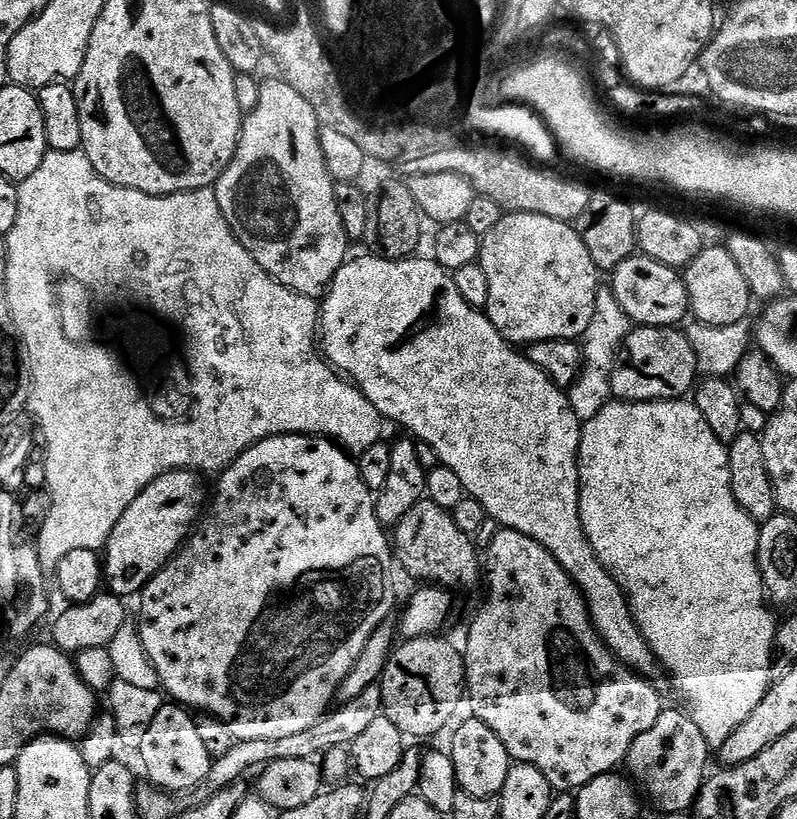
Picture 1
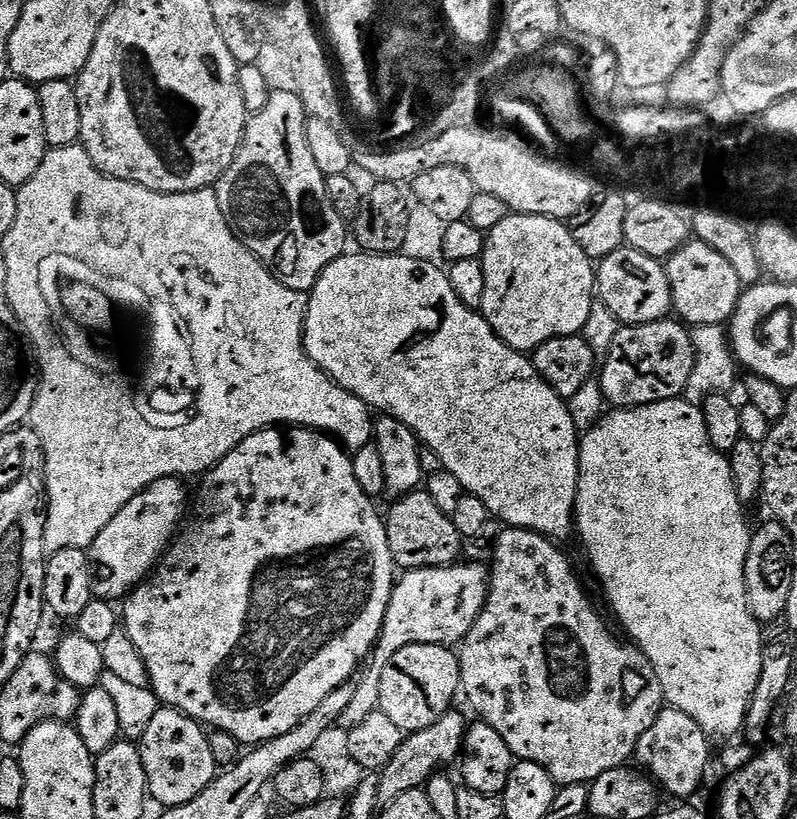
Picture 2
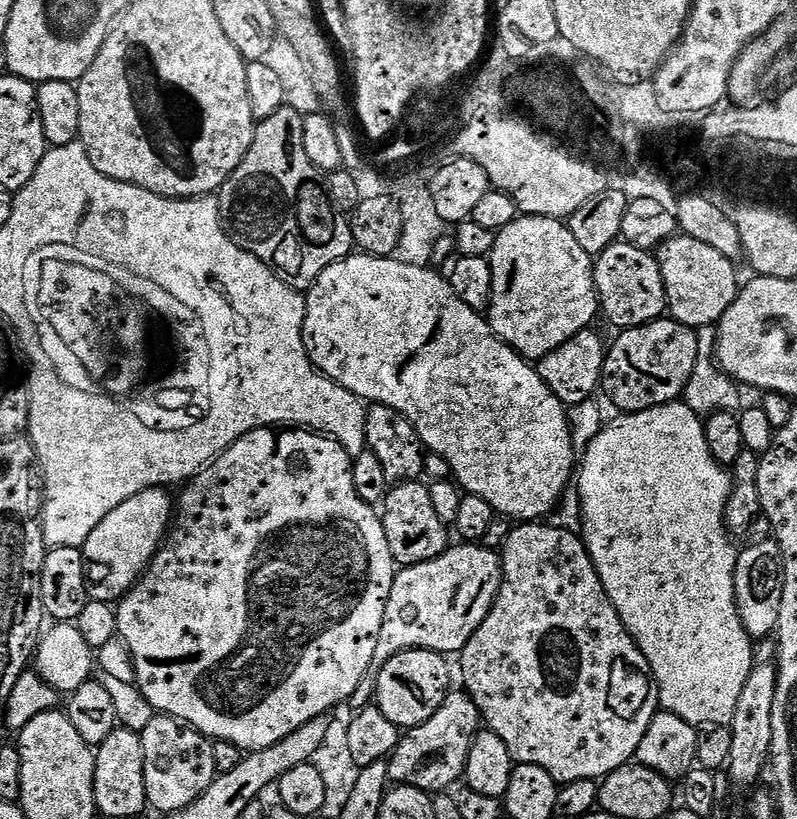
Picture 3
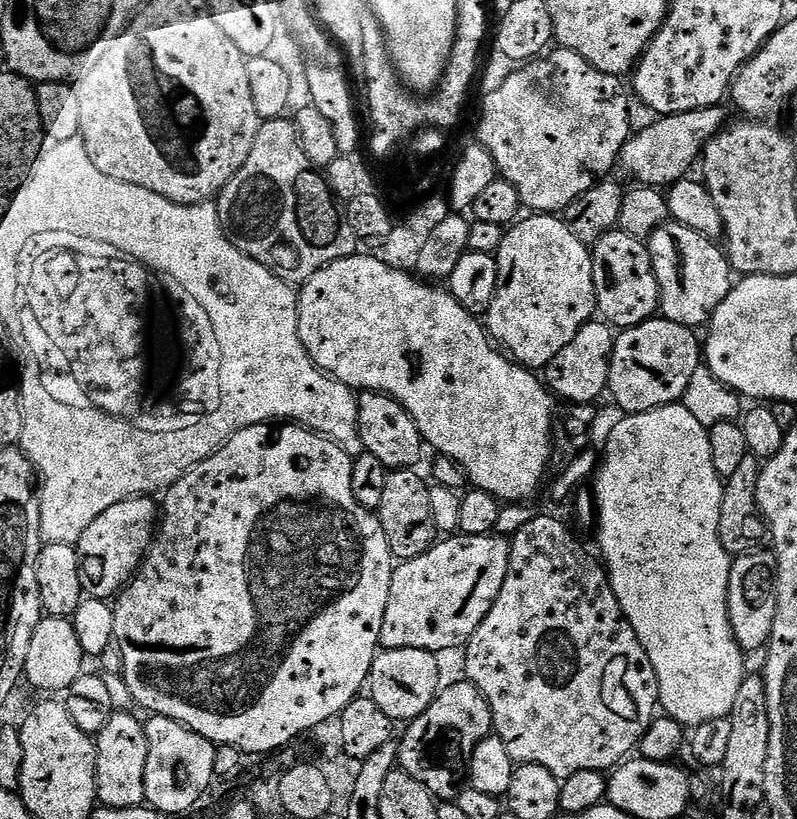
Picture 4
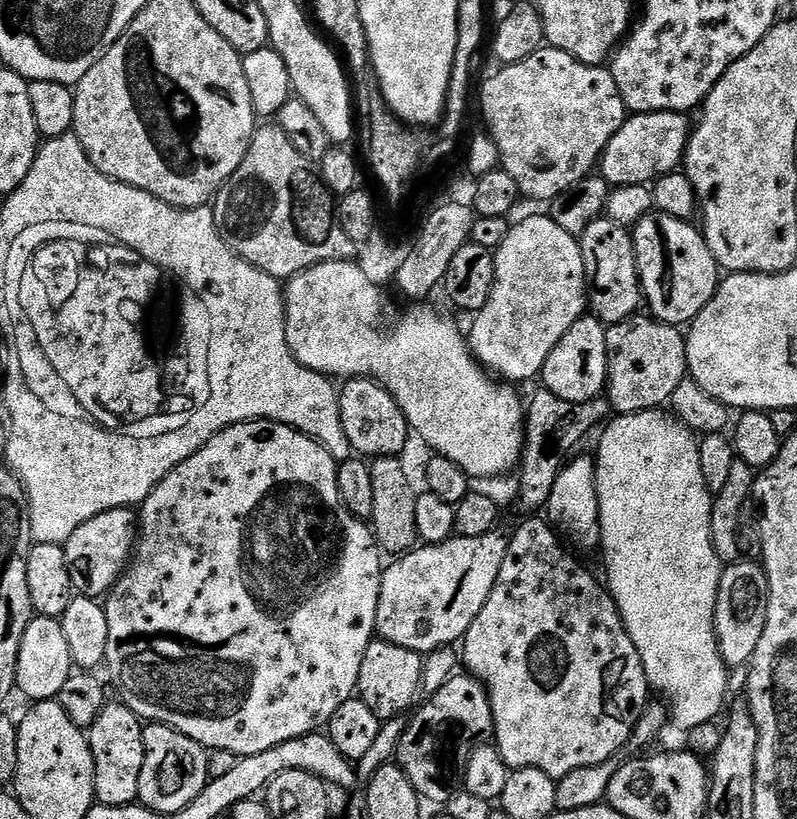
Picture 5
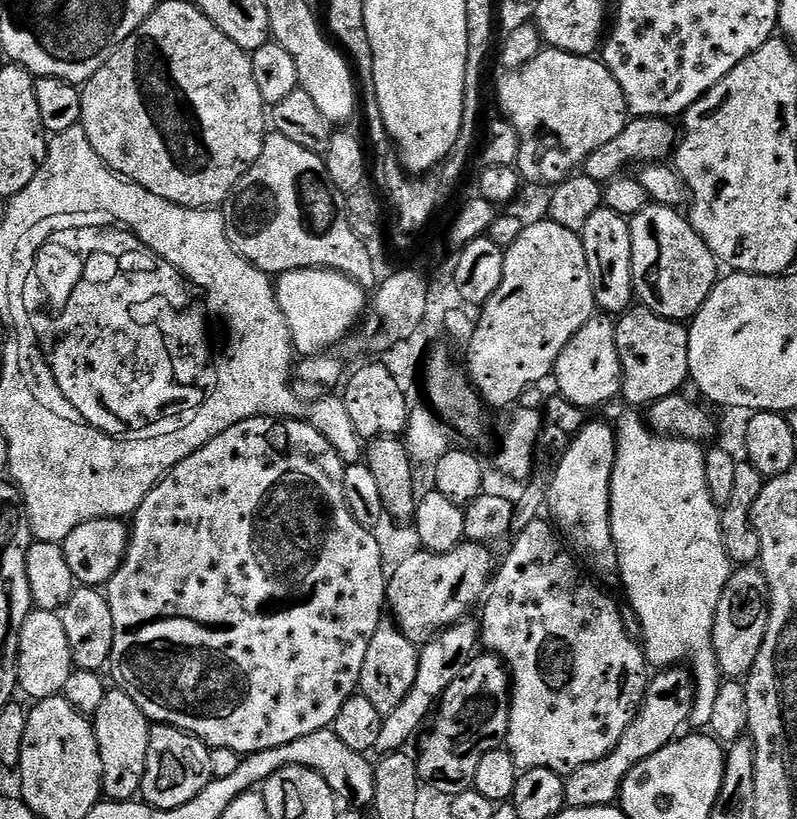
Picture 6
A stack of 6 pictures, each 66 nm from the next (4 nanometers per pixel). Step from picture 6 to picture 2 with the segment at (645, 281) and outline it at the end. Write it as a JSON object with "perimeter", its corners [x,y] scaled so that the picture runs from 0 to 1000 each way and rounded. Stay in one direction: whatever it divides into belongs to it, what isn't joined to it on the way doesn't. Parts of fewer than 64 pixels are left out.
{"perimeter":[[[870,292],[836,317],[838,343],[843,355],[843,381],[859,397],[881,396],[912,397],[918,388],[920,379],[926,374],[931,348],[921,325],[891,300]]]}

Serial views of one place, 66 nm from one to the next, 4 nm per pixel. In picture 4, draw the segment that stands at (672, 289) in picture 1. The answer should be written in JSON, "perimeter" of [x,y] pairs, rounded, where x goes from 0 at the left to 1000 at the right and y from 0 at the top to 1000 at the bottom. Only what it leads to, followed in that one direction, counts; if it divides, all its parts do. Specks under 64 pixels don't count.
{"perimeter":[[[769,281],[742,299],[740,306],[752,385],[773,403],[794,400],[819,389],[828,374],[828,355],[812,297],[783,282]]]}

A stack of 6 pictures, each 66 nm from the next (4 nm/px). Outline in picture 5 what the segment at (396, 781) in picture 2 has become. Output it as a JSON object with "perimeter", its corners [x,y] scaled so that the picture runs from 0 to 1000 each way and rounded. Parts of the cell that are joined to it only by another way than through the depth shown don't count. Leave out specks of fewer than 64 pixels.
{"perimeter":[[[573,823],[562,829],[552,841],[541,846],[540,853],[542,856],[514,879],[507,893],[499,915],[499,933],[528,973],[548,972],[553,979],[561,979],[583,961],[592,923],[622,893],[622,872],[609,833],[591,823]]]}

